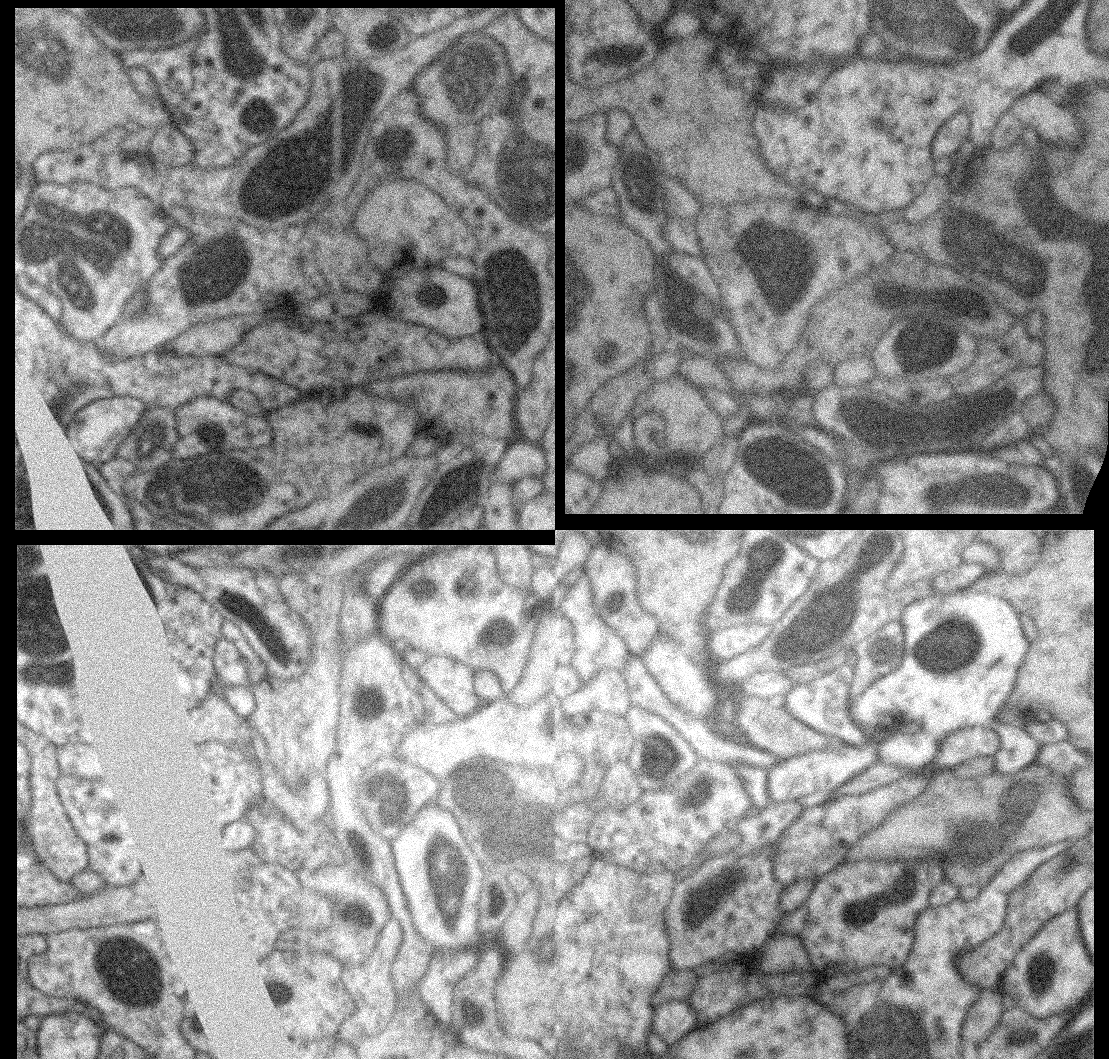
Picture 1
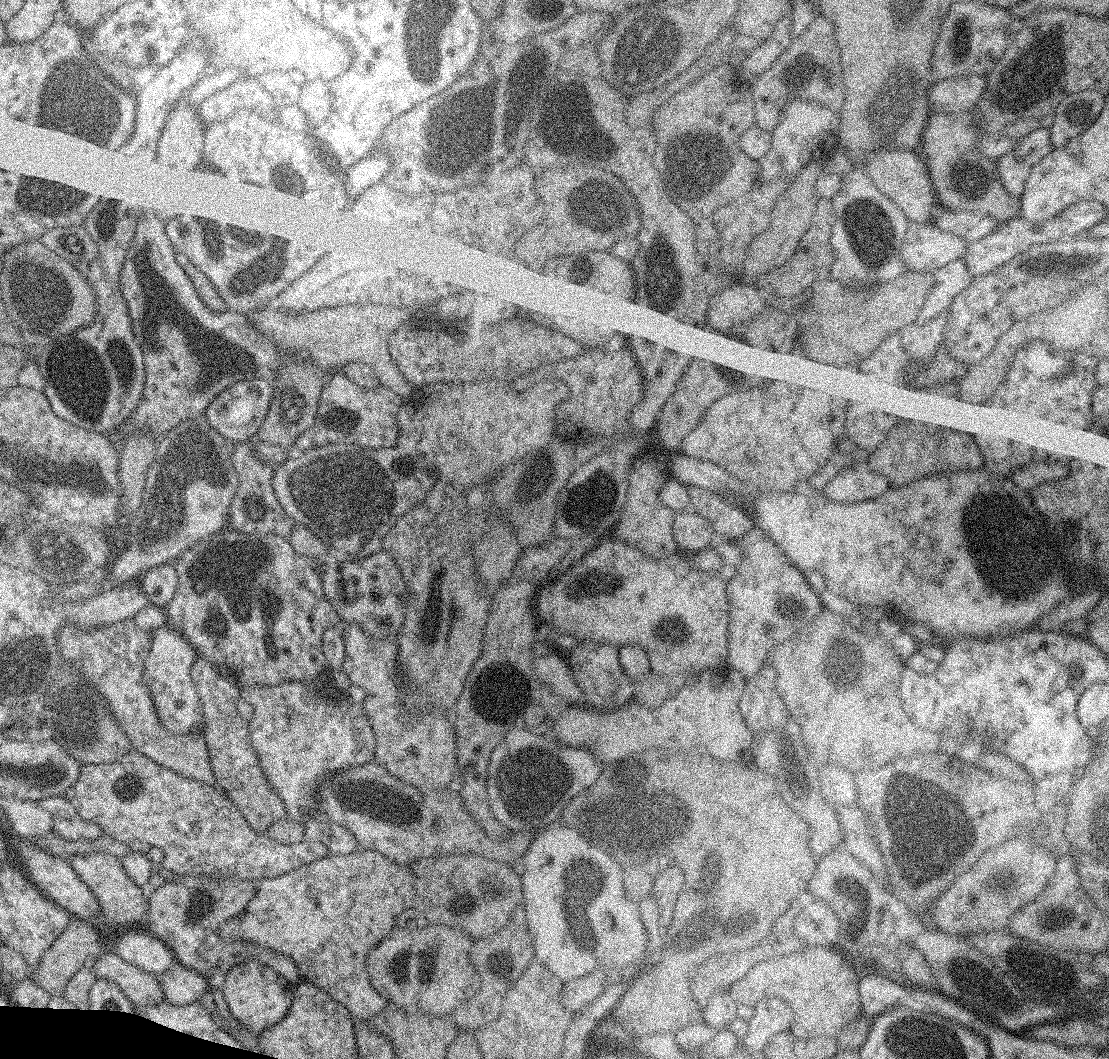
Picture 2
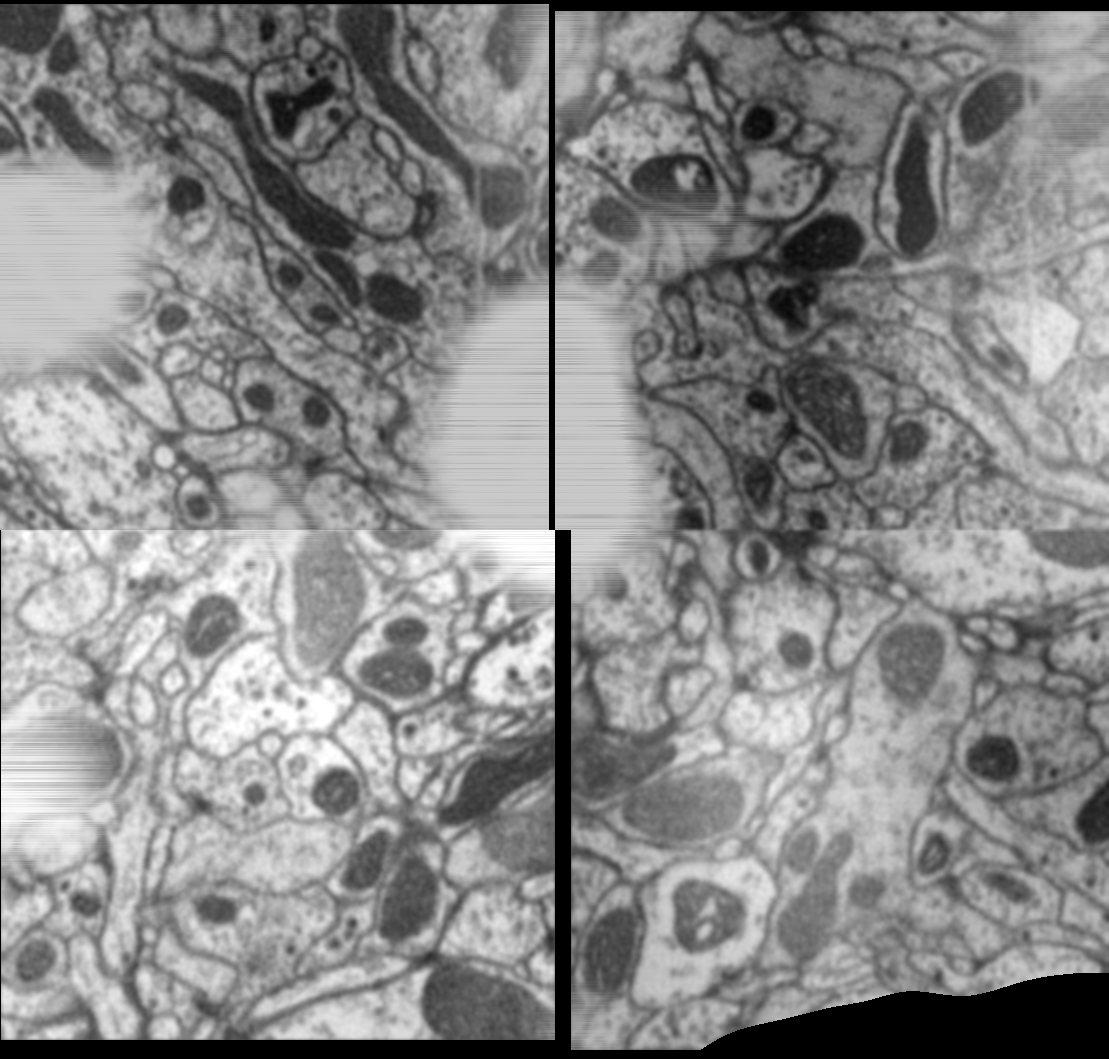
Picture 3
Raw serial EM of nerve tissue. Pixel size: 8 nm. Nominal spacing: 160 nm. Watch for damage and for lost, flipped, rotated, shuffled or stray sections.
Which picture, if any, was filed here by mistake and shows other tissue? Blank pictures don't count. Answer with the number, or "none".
none

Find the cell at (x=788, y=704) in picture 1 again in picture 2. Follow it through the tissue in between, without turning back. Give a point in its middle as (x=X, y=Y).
(x=1015, y=169)

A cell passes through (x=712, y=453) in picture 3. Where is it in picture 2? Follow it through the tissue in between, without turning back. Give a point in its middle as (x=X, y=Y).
(x=45, y=293)

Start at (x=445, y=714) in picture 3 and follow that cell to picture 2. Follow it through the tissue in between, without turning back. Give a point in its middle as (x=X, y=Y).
(x=927, y=249)

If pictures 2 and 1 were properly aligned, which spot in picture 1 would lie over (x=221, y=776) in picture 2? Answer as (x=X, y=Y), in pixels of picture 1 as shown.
(x=30, y=817)

